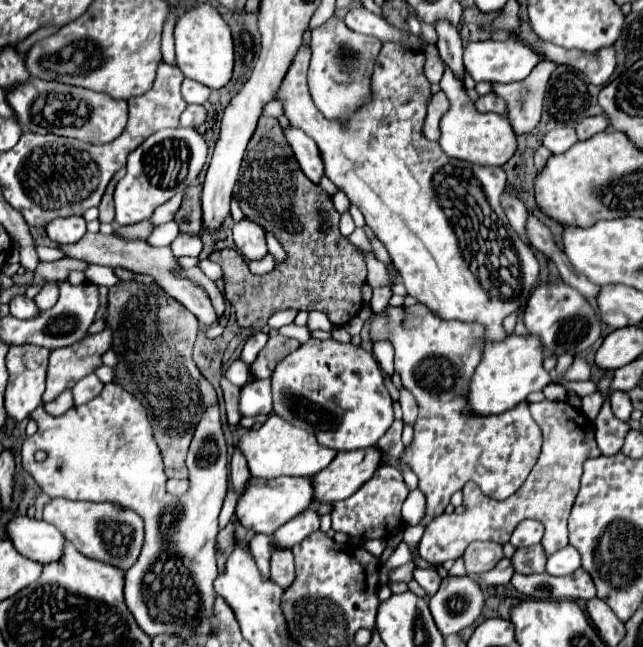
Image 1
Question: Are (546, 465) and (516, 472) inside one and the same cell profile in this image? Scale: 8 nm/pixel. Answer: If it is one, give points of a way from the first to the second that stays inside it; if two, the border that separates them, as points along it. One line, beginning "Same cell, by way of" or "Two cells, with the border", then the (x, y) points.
Two cells, with the border (483, 493), (495, 500), (501, 501), (506, 500), (521, 488), (527, 476), (535, 467), (542, 450), (543, 437), (542, 430), (539, 427)

